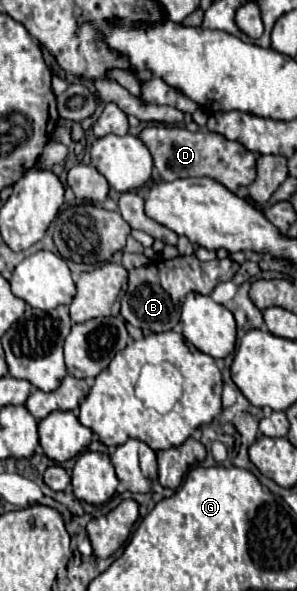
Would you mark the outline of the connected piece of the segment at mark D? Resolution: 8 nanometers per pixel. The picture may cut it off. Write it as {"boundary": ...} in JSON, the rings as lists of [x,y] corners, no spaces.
{"boundary":[[[151,126],[145,128],[139,134],[139,138],[149,148],[153,156],[153,164],[165,182],[173,182],[177,178],[207,176],[235,192],[239,186],[249,186],[257,176],[257,154],[249,152],[239,142],[227,140],[217,132],[209,132],[209,130],[189,132],[183,126],[173,126],[173,128]]]}

